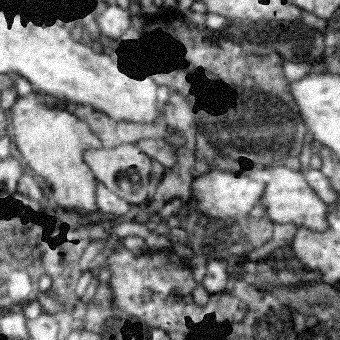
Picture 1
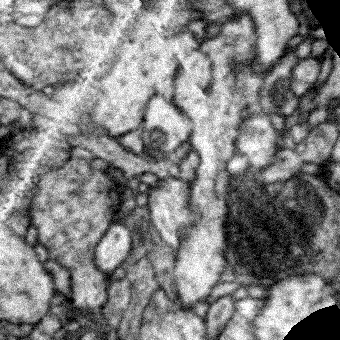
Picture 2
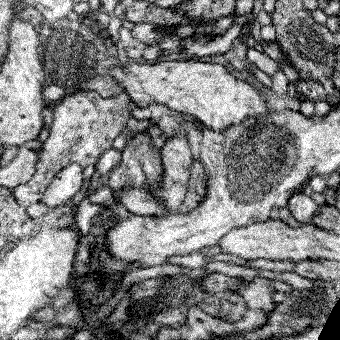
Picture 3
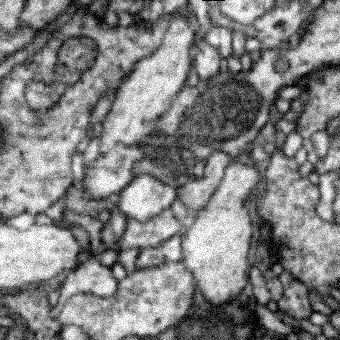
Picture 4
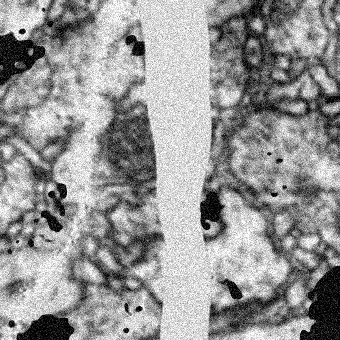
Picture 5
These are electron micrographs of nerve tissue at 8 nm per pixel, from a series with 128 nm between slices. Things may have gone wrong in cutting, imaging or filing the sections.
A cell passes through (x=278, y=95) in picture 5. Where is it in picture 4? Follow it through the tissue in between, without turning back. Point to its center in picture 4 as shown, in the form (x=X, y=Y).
(x=331, y=92)

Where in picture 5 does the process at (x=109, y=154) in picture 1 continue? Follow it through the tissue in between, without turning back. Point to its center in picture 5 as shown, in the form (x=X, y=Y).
(x=106, y=198)

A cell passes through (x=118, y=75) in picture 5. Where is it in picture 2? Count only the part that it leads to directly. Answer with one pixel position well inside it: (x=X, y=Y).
(x=305, y=73)

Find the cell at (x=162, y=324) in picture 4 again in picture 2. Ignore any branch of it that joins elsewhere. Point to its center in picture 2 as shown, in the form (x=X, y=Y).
(x=76, y=204)

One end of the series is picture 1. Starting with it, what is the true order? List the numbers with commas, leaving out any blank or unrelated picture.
1, 2, 3, 4, 5

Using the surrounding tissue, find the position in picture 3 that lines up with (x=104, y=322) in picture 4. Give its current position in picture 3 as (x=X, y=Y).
(x=39, y=156)

